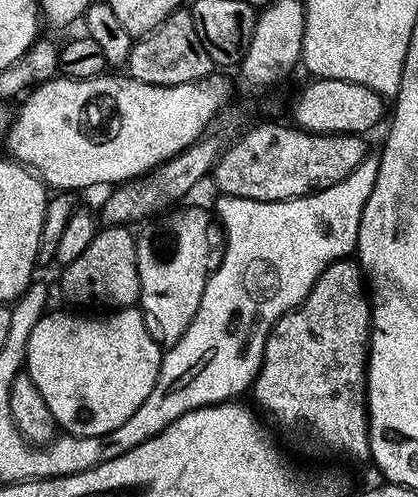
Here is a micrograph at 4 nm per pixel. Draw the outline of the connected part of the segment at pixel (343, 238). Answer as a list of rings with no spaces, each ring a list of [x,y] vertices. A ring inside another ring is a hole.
[[[367,157],[356,170],[348,173],[348,177],[344,177],[344,181],[325,187],[322,191],[302,195],[299,199],[269,203],[255,199],[241,199],[235,195],[217,196],[216,219],[226,226],[226,252],[222,255],[222,264],[219,267],[217,264],[206,280],[204,297],[200,297],[198,312],[196,317],[192,317],[190,328],[179,337],[177,343],[171,344],[163,352],[157,381],[148,397],[125,422],[111,432],[110,439],[118,444],[116,446],[124,451],[134,448],[148,437],[161,432],[172,420],[179,419],[187,412],[200,407],[223,404],[229,400],[228,397],[238,395],[244,390],[247,392],[253,386],[259,366],[255,360],[254,362],[242,361],[241,347],[246,347],[250,355],[261,356],[274,324],[281,315],[294,310],[305,301],[327,265],[355,254],[360,217],[372,193],[372,185],[376,185],[377,172],[377,158]],[[210,330],[218,331],[218,335],[206,335]]]

